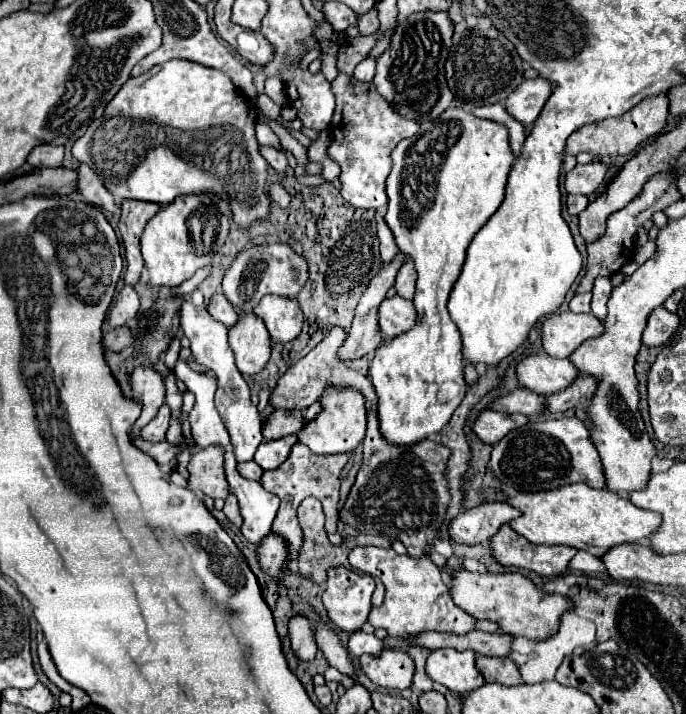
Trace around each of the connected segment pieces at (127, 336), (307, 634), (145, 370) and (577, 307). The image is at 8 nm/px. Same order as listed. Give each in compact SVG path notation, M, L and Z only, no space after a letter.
M127 325L107 329L103 335L103 345L105 345L105 349L111 349L111 351L123 351L123 349L131 347L133 341L135 341L135 333Z
M295 615L289 621L289 637L291 637L291 649L301 661L313 661L317 653L315 637L311 631L311 621L303 615Z
M137 365L131 373L131 387L133 387L133 399L143 403L141 417L133 425L133 431L139 431L157 415L159 407L163 405L165 381L163 381L163 375L155 367Z
M577 293L569 301L569 309L573 313L589 313L589 301L591 301L591 293Z

